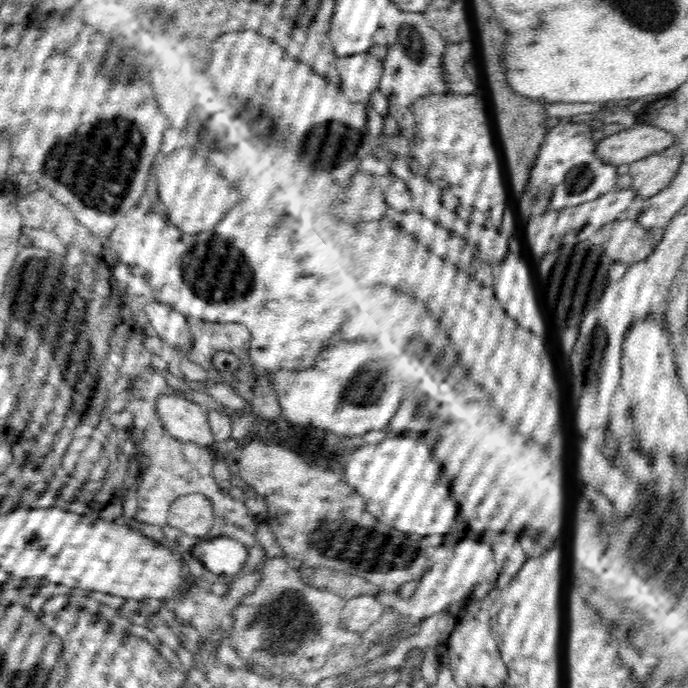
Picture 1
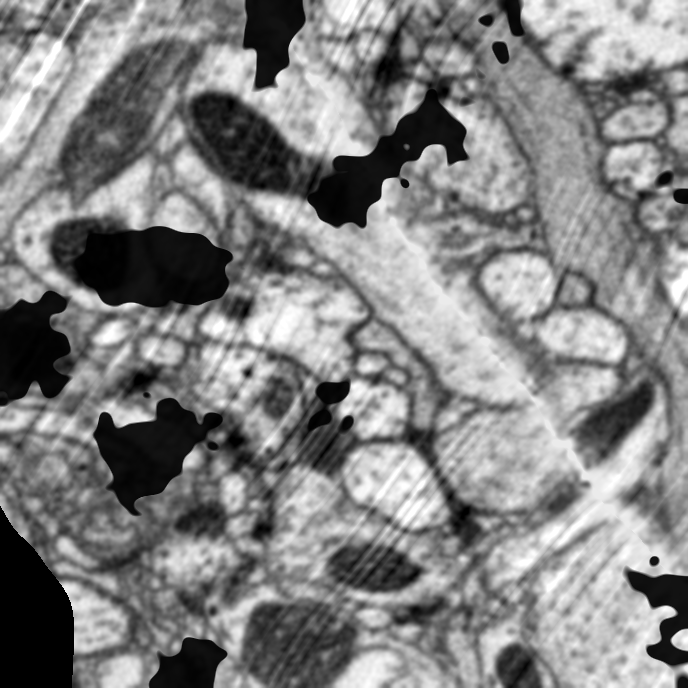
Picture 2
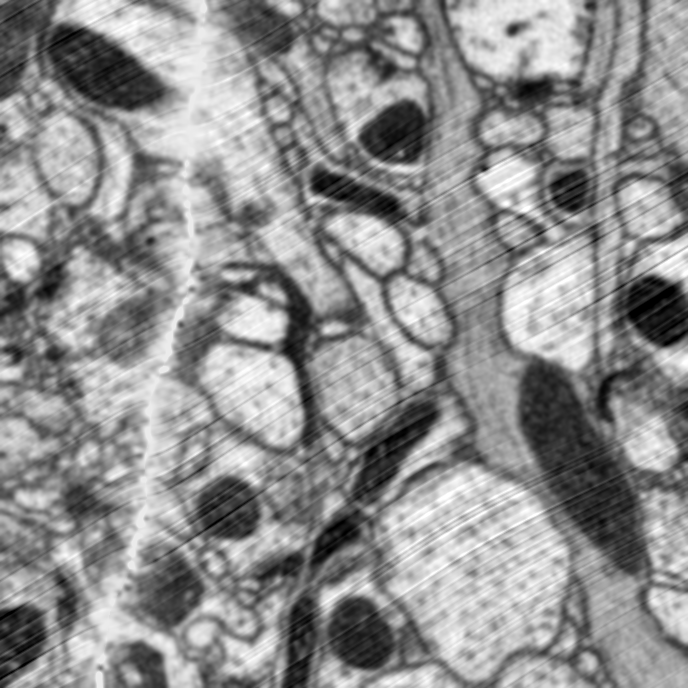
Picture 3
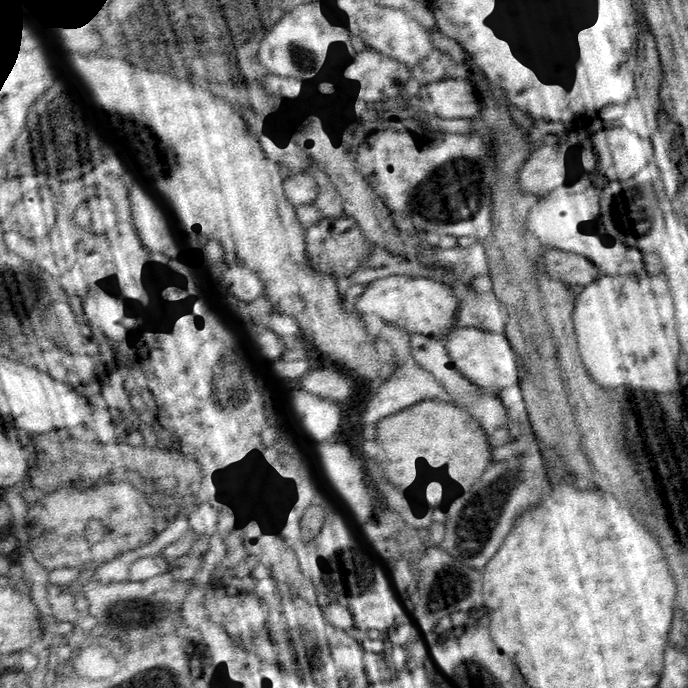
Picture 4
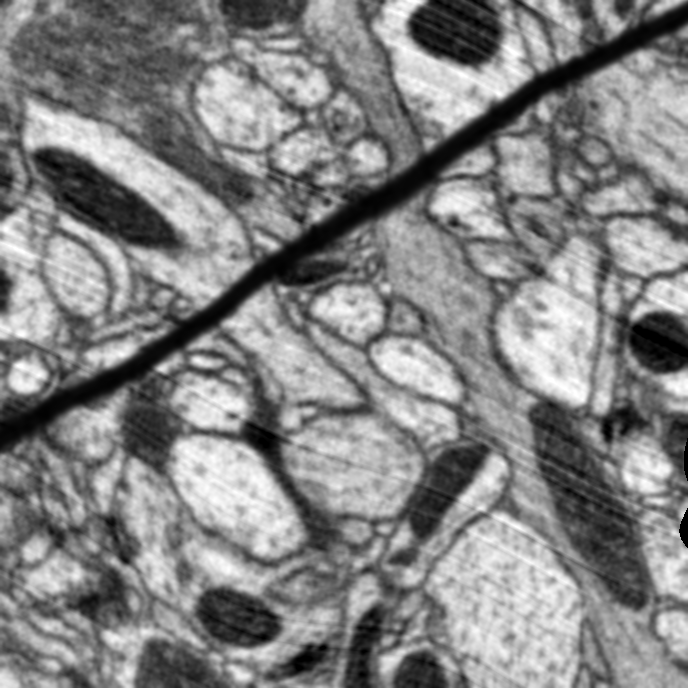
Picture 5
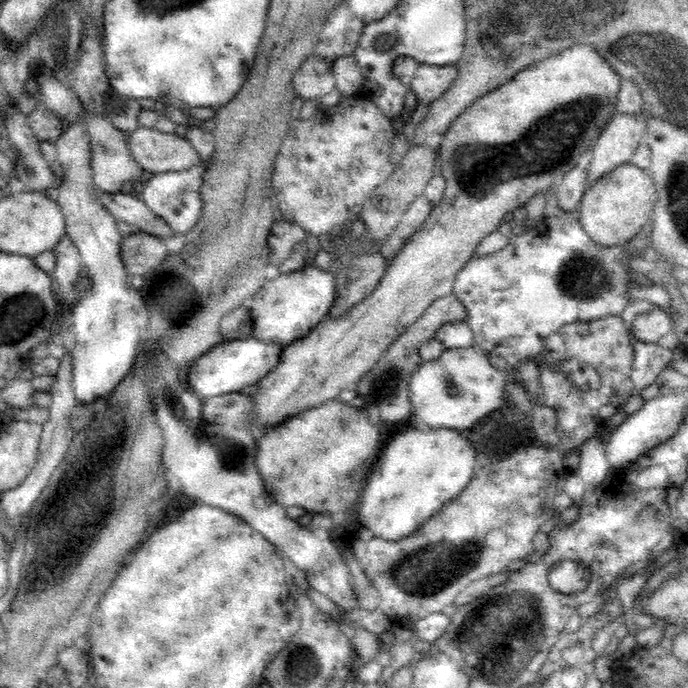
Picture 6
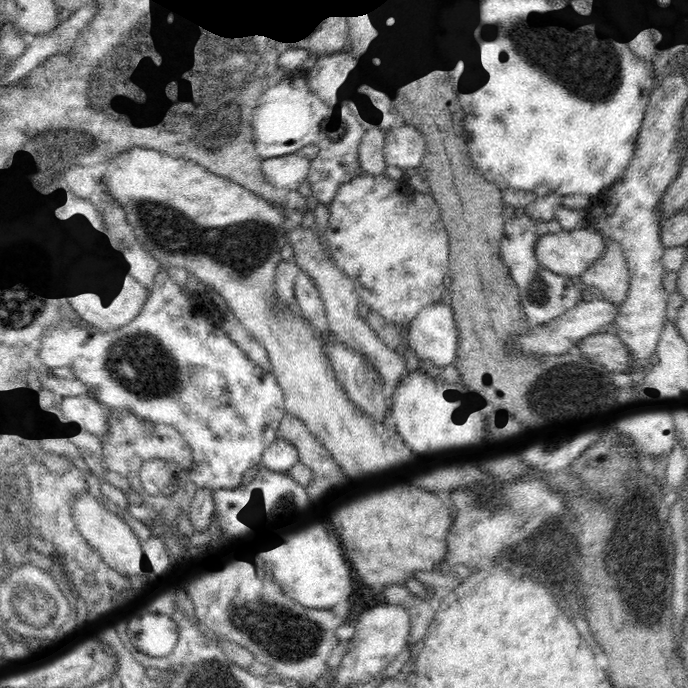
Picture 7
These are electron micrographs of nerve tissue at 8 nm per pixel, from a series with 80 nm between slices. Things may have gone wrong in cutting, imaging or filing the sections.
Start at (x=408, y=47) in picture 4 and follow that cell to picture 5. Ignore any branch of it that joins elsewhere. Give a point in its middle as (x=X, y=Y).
(x=294, y=77)

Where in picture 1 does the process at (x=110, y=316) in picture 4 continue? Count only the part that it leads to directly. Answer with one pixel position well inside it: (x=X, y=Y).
(x=165, y=321)

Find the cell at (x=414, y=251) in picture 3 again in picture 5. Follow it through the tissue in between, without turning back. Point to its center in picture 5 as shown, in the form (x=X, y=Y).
(x=402, y=317)

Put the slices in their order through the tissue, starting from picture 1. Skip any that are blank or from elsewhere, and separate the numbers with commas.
1, 7, 6, 2, 5, 3, 4

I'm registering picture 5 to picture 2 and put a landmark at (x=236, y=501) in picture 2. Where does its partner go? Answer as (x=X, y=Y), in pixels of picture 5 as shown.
(x=76, y=495)

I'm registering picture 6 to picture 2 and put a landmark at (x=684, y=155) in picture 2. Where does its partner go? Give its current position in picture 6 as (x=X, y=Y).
(x=124, y=194)

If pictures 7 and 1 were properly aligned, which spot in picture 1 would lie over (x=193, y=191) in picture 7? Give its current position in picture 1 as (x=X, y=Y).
(x=276, y=82)

